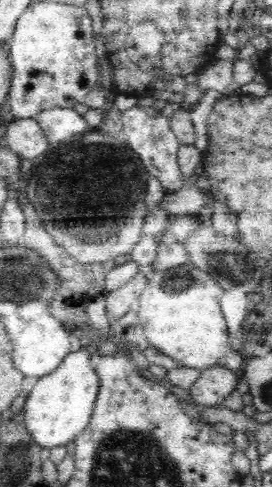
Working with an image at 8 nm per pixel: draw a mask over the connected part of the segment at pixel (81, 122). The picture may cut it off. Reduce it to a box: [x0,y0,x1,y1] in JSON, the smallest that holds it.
[35,108,88,146]

